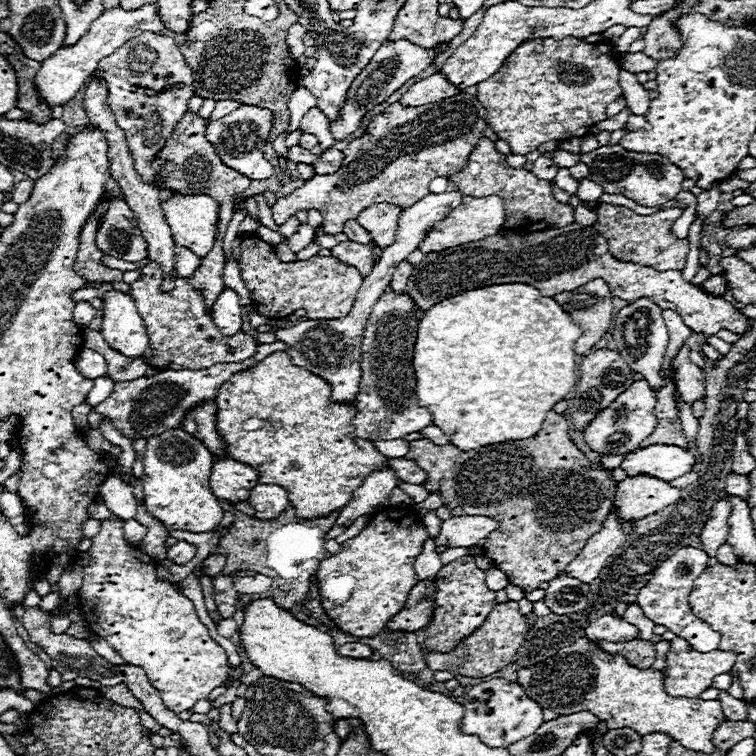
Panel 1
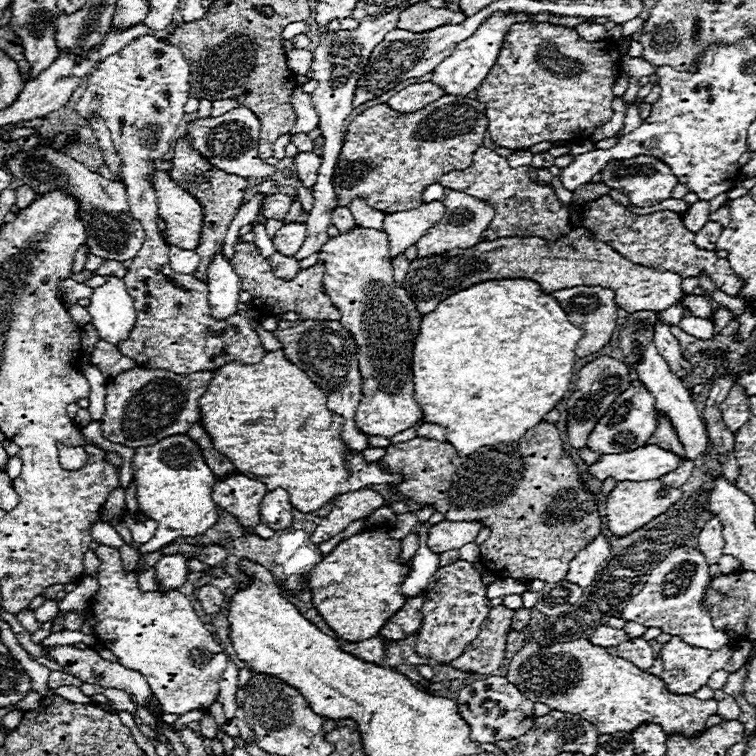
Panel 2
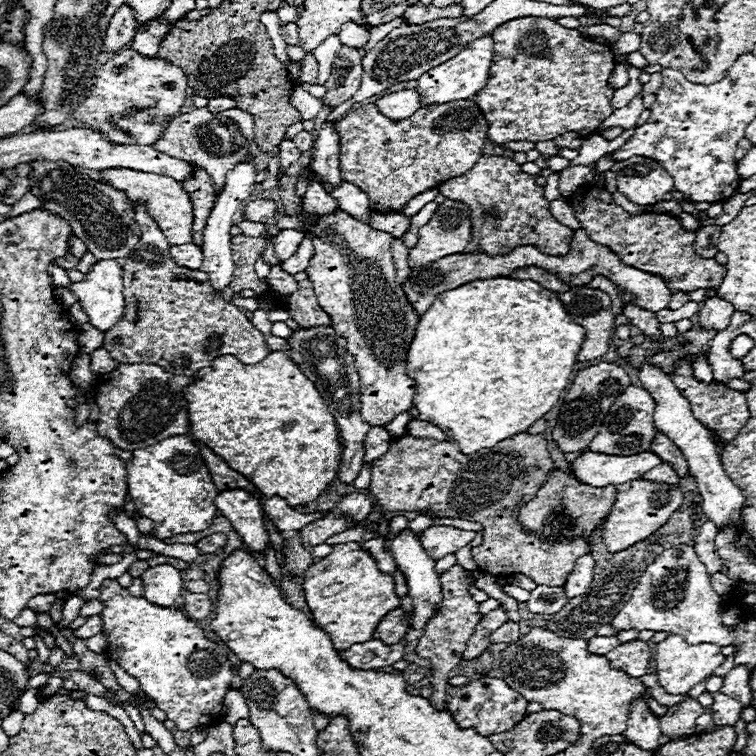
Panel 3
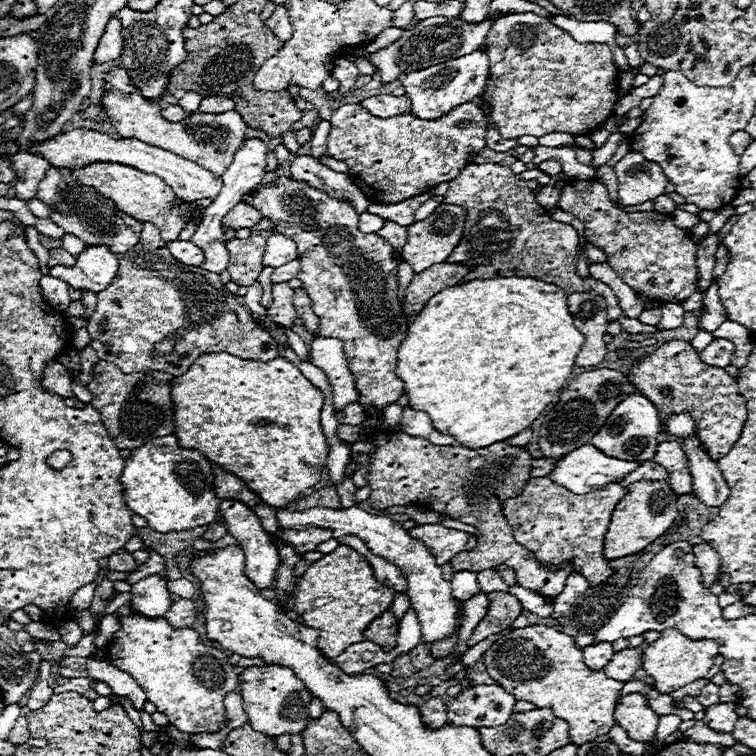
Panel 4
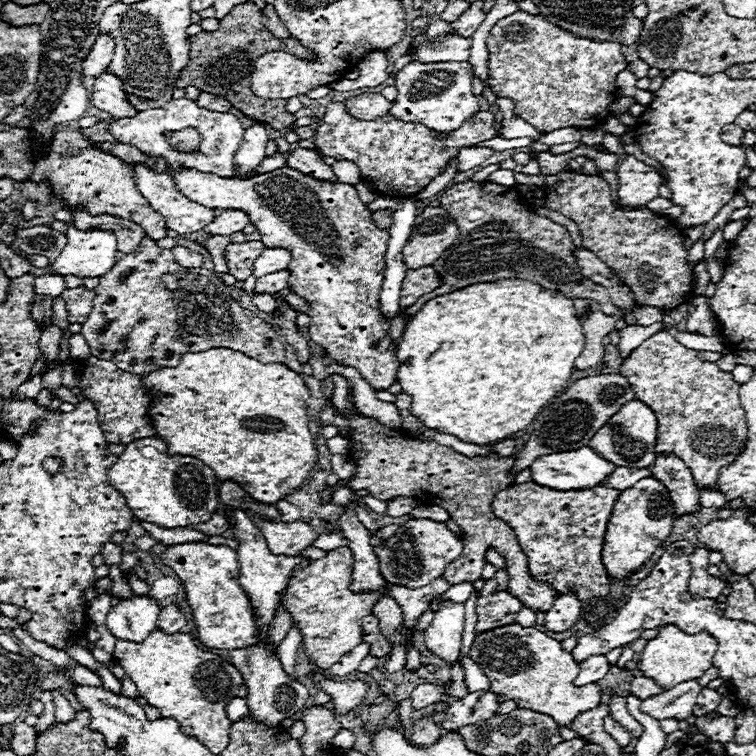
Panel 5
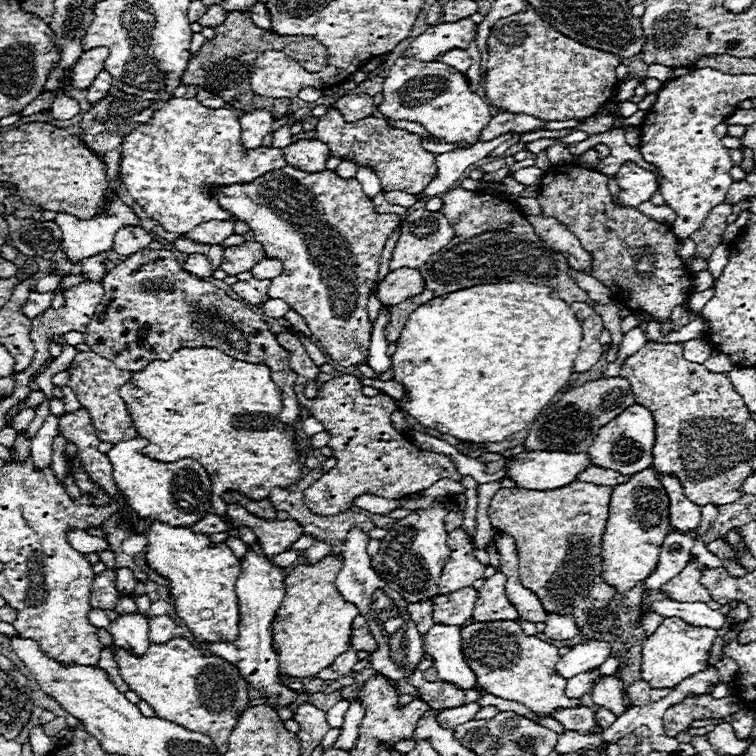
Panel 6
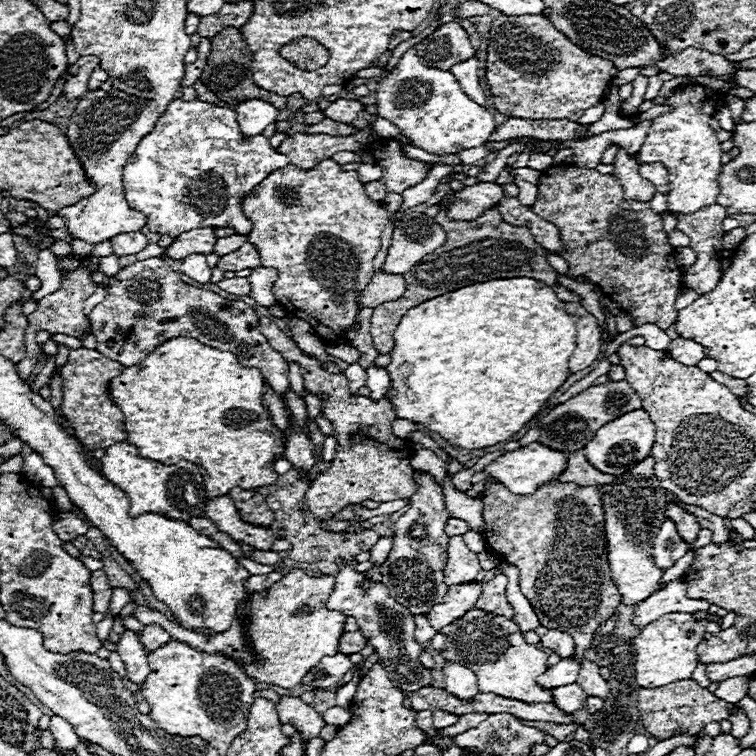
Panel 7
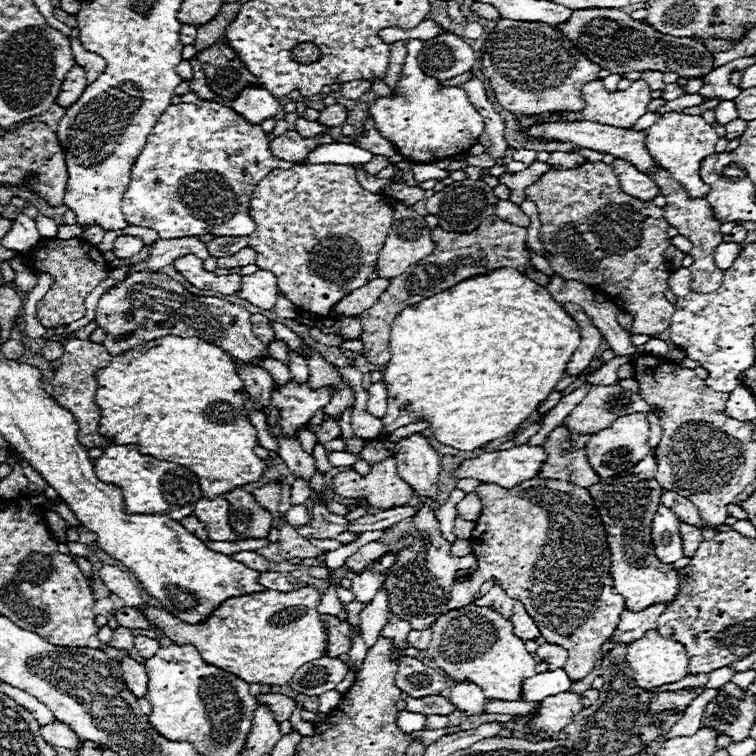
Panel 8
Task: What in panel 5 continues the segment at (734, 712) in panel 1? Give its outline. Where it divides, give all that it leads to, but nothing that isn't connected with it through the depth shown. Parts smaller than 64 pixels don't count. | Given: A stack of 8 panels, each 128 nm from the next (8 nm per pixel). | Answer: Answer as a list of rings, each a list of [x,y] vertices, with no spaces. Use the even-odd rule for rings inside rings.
[[[718,712],[700,716],[696,720],[696,726],[702,730],[704,736],[708,736],[714,742],[722,742],[722,744],[732,742],[732,736],[734,736],[734,730],[736,730],[734,718],[732,716],[722,716]]]

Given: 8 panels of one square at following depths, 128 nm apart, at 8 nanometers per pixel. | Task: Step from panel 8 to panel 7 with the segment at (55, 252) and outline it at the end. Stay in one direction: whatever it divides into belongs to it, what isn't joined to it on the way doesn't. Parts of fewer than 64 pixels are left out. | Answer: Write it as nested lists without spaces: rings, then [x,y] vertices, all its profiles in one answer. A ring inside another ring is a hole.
[[[76,268],[72,270],[70,274],[64,276],[62,280],[62,286],[58,292],[46,296],[40,300],[40,306],[36,308],[36,312],[32,312],[32,318],[28,318],[28,328],[26,328],[26,358],[18,364],[18,374],[22,380],[30,380],[32,376],[32,370],[36,368],[36,362],[38,362],[38,354],[40,354],[40,346],[36,342],[36,332],[38,330],[56,330],[56,332],[62,332],[62,334],[68,334],[68,336],[84,336],[90,322],[88,322],[88,316],[84,314],[84,302],[88,296],[94,294],[96,290],[96,282],[92,282],[90,278],[90,272],[86,268]]]

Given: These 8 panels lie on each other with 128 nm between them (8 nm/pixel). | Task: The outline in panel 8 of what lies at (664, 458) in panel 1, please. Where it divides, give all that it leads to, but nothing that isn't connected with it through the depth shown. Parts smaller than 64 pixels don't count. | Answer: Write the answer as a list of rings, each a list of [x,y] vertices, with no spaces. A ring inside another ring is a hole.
[[[514,446],[500,452],[482,454],[474,460],[462,462],[456,472],[458,478],[476,478],[480,482],[498,484],[502,488],[514,488],[524,480],[536,478],[546,460],[542,446]]]

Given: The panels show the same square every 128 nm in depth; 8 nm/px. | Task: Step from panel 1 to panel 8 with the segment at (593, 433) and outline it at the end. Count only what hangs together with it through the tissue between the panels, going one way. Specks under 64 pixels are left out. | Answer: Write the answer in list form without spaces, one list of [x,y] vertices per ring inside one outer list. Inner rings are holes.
[[[644,412],[626,414],[626,416],[620,416],[612,426],[608,426],[608,428],[604,428],[588,438],[586,456],[588,456],[594,472],[600,478],[616,476],[620,472],[626,472],[634,464],[638,464],[650,452],[648,436],[650,436],[650,424],[648,424],[646,414]]]

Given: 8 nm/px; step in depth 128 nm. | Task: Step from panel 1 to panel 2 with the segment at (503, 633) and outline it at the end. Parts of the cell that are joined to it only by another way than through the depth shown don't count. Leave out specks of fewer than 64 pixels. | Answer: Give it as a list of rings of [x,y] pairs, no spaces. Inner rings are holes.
[[[506,606],[492,608],[476,640],[472,640],[472,644],[468,644],[468,648],[448,666],[476,674],[490,674],[498,670],[504,662],[506,638],[512,628],[512,618],[514,610],[510,608]]]

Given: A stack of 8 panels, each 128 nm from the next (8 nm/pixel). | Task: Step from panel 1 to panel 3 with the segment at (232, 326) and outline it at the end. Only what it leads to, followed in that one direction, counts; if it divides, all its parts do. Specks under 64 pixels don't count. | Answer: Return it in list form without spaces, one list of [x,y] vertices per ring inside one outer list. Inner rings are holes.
[[[248,158],[248,162],[244,164],[238,164],[230,174],[228,174],[228,180],[226,180],[226,186],[220,194],[220,198],[216,200],[216,206],[206,222],[206,230],[204,230],[204,264],[200,266],[202,272],[208,274],[208,280],[214,288],[214,292],[222,294],[224,288],[232,282],[232,274],[234,274],[234,260],[232,260],[232,250],[230,250],[230,228],[234,226],[236,222],[236,210],[242,206],[242,202],[252,194],[254,190],[254,178],[256,178],[256,170],[254,170],[254,164],[252,160]]]

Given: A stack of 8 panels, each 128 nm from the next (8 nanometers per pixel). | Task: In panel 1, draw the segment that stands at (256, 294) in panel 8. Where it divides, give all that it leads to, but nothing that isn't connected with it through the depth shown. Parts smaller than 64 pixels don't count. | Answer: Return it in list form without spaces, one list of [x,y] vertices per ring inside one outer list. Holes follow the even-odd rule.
[[[300,224],[298,230],[296,230],[296,234],[294,234],[286,244],[288,244],[288,248],[296,254],[296,252],[300,252],[302,248],[306,248],[312,240],[314,240],[314,230],[312,230],[308,224]],[[260,226],[260,228],[256,228],[256,234],[258,234],[258,236],[260,236],[264,242],[268,242],[268,244],[272,244],[272,246],[276,246],[276,244],[284,242],[284,238],[282,238],[278,232],[274,232],[274,230],[266,228],[266,226]]]

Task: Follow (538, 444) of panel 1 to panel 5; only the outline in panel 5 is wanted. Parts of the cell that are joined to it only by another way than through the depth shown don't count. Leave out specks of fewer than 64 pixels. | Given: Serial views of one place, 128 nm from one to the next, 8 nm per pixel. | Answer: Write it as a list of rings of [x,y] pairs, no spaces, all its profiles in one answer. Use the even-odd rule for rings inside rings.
[[[326,406],[320,414],[322,424],[334,424],[340,428],[340,436],[348,438],[352,442],[350,458],[354,460],[358,472],[350,482],[340,480],[342,486],[350,486],[354,490],[368,490],[370,496],[378,500],[394,500],[400,496],[416,498],[424,504],[436,504],[444,510],[448,510],[450,518],[464,530],[464,552],[448,564],[444,578],[450,584],[458,582],[474,582],[476,574],[472,574],[472,558],[478,560],[478,546],[492,546],[498,554],[506,558],[508,564],[508,592],[520,598],[520,602],[530,610],[542,610],[548,612],[552,606],[552,600],[556,600],[558,592],[546,584],[538,582],[528,572],[528,558],[520,550],[514,530],[494,516],[492,512],[492,500],[498,490],[504,490],[514,484],[516,474],[510,474],[516,458],[506,456],[498,458],[496,452],[488,452],[486,456],[462,456],[446,446],[440,446],[436,442],[428,440],[416,440],[402,432],[392,432],[390,428],[384,428],[374,418],[366,416],[348,416],[342,418],[334,414],[332,406]]]

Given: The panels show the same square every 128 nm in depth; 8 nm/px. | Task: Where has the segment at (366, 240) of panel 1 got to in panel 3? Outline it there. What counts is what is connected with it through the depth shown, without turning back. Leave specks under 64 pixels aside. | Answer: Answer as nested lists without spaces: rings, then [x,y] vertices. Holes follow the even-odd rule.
[[[310,180],[308,182],[308,190],[306,190],[302,202],[304,202],[304,210],[306,212],[332,214],[332,212],[340,210],[338,208],[338,202],[328,192],[324,192],[324,188],[316,180]]]

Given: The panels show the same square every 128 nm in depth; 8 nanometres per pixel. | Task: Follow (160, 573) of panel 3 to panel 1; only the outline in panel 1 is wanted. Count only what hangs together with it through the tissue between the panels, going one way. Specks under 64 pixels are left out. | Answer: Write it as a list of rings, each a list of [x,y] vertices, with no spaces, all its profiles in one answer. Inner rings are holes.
[[[180,540],[172,548],[168,548],[166,558],[176,562],[176,564],[186,564],[186,562],[190,562],[194,558],[194,554],[196,554],[196,546],[186,542],[186,540]]]

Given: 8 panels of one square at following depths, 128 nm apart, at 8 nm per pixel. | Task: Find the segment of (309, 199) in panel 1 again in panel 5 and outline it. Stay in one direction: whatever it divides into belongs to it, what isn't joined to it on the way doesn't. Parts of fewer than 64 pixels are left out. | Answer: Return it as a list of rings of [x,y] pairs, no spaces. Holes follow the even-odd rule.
[[[332,102],[320,120],[316,130],[316,146],[336,160],[352,160],[362,180],[374,184],[380,196],[386,198],[406,198],[418,194],[424,186],[430,184],[432,178],[440,176],[448,162],[456,158],[460,148],[474,146],[478,142],[494,138],[496,132],[496,116],[488,110],[476,112],[470,120],[466,120],[460,128],[448,132],[446,138],[436,138],[436,132],[416,122],[402,122],[394,116],[386,114],[376,120],[358,120],[348,114],[344,102]],[[222,210],[212,224],[208,224],[208,228],[204,228],[204,232],[212,234],[212,236],[230,236],[234,232],[244,230],[244,226],[250,224],[250,216],[242,210]]]

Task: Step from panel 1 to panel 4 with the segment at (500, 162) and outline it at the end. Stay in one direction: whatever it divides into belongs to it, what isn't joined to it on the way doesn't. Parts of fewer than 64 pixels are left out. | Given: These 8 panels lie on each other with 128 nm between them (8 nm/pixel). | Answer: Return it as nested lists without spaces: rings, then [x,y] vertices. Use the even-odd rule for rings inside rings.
[[[468,164],[468,168],[464,168],[464,172],[456,178],[450,180],[450,188],[444,194],[444,202],[446,204],[460,204],[466,210],[466,224],[464,224],[464,238],[460,242],[460,246],[454,248],[452,256],[448,256],[446,262],[464,262],[464,264],[472,264],[478,266],[474,272],[470,272],[464,282],[478,278],[508,278],[508,276],[532,276],[538,280],[548,280],[548,284],[556,284],[560,288],[564,288],[568,294],[572,292],[592,292],[598,296],[604,296],[608,300],[608,320],[620,320],[622,330],[628,334],[654,334],[658,332],[656,326],[648,326],[642,324],[640,320],[628,320],[626,316],[622,316],[622,310],[618,306],[618,298],[614,296],[614,292],[600,280],[594,278],[580,278],[576,274],[576,262],[578,262],[578,232],[570,226],[570,224],[560,224],[556,220],[550,218],[550,214],[546,214],[546,210],[536,202],[536,194],[526,186],[526,180],[520,180],[518,174],[514,174],[510,170],[510,166],[502,166],[502,164]]]

